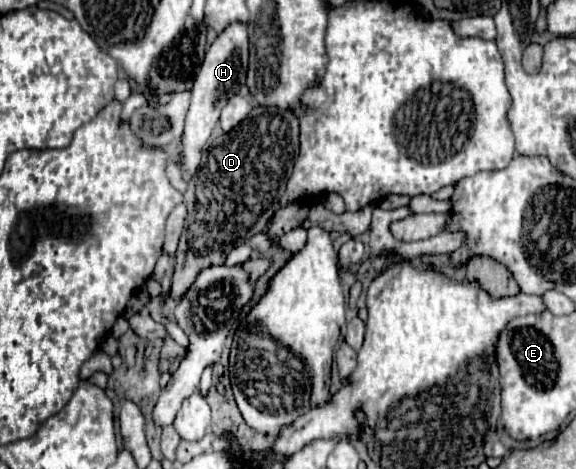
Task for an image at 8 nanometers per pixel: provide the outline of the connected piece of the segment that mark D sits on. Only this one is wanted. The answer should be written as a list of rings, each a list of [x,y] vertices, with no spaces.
[[[253,107],[253,111],[229,133],[219,137],[215,145],[205,151],[203,163],[197,169],[197,175],[193,177],[195,183],[195,207],[193,215],[185,221],[183,235],[177,247],[177,263],[173,273],[173,283],[169,297],[179,301],[181,295],[193,285],[193,279],[211,265],[223,265],[227,253],[257,235],[257,231],[263,231],[267,221],[279,211],[281,195],[285,193],[285,183],[293,171],[293,163],[297,159],[299,151],[299,119],[291,111],[283,111],[277,107]]]

